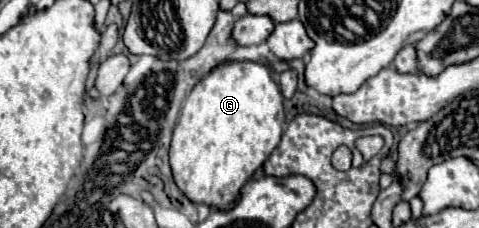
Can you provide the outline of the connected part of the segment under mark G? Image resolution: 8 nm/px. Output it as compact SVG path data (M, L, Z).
M239 62L211 70L187 96L173 130L169 162L177 188L193 204L233 208L241 188L277 148L283 124L283 96L267 66Z

